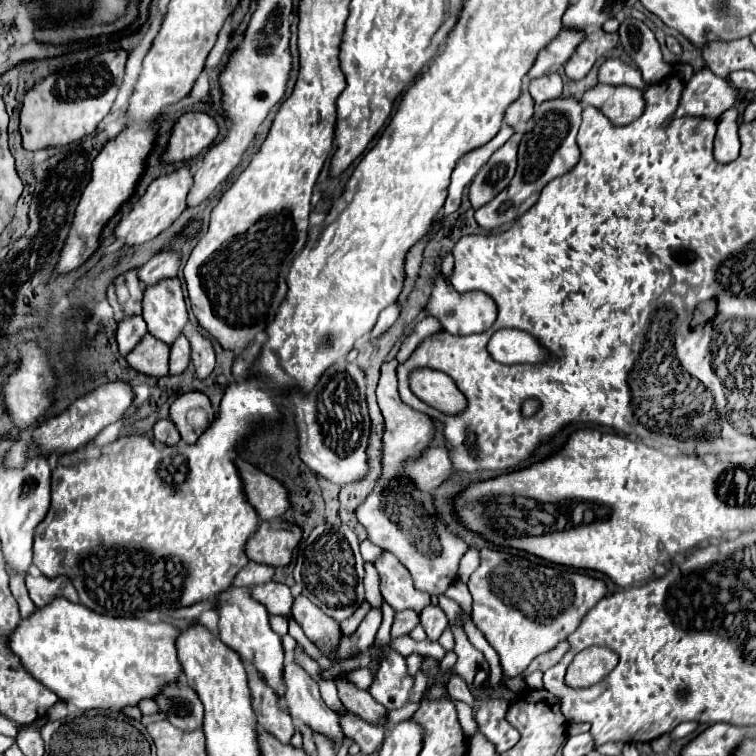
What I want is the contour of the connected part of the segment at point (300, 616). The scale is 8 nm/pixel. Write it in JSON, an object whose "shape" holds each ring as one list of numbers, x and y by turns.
{"shape":[[297,596,291,612,299,626,303,628,305,636,311,638,311,642,325,650,335,646,335,640,341,636,339,624,333,622,333,618,329,618,327,614,323,614,313,602,309,602,309,598]]}

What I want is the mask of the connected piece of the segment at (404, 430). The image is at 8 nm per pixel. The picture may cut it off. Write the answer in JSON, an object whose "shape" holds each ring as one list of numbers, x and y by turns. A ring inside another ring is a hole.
{"shape":[[389,360,381,366,381,378,377,384,377,402,385,416,385,434,383,434,383,476,377,482,369,498,357,508,357,518,369,532,369,540,381,550,391,552,401,560,401,564,411,572,413,584,417,590,431,596,441,596,457,578,459,560,467,552,467,544,455,538,443,522,437,520,435,508,429,494,417,492,409,480,403,478,403,464,411,456,419,456,421,450,433,438,431,420,405,406,397,394,397,376,395,368,399,362]]}

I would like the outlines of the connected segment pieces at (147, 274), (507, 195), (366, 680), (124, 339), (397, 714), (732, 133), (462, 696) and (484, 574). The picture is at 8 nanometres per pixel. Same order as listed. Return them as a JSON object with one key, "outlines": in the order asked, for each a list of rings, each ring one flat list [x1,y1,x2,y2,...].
{"outlines":[[[161,250,147,260,139,270,139,280,143,286,151,286,151,282,159,282,161,278,177,276,181,258,173,250]],[[559,96,553,100,545,100,543,104,539,104,539,108,535,108,535,114,527,122,527,132,519,142,515,176,511,178,509,186,503,192,499,192,491,202,475,210,475,220,481,228,493,230,497,226,513,222,527,210,527,206,531,208,537,202,539,192,549,180,563,176,577,166,579,148,577,148,575,136,581,124,581,110,583,108,579,98,573,98,573,96,567,96,567,98]],[[359,668,346,673,349,681,361,689,368,689,372,683,369,668]],[[129,316,129,318,125,318,125,322,119,322,117,324,119,352,123,356,127,356,127,352,143,338,145,332,147,332,147,324,141,316]],[[408,703,400,709,390,710,387,712,387,718,389,718,390,724,396,724,405,721,417,711,420,703]],[[735,108,723,112,717,120,717,134,713,142,713,156,717,162,727,164,739,156,739,114]],[[455,674,451,676,451,680,449,680,449,684,447,684,447,692,449,692,449,696,451,696,453,700,465,702,467,706,471,706,471,708,473,708,475,698,469,694,469,688,465,686,465,682,461,682,461,678,457,678]],[[487,548,481,550,481,564,471,574,467,586,473,596,473,624,499,655,503,678,521,676,535,656,565,640,577,630,589,608,607,592,601,580,573,572,565,566,553,566,521,552,509,554]]]}

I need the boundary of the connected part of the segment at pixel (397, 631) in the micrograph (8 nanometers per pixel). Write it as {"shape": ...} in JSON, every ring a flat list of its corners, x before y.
{"shape":[[403,610,401,614,395,614,393,628,391,628,391,638,399,638,399,636,409,634,417,624,419,624,419,614,413,612,413,610,411,612]]}

